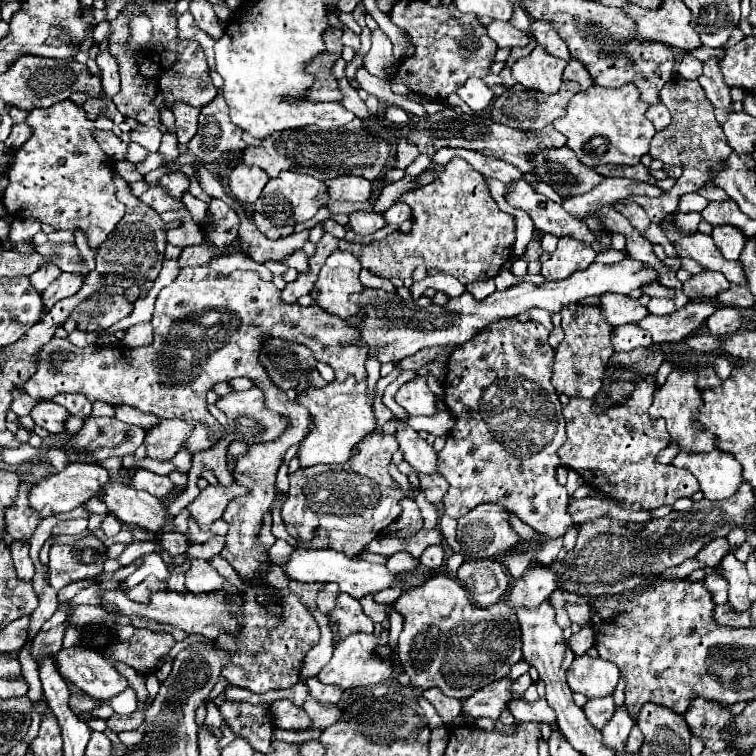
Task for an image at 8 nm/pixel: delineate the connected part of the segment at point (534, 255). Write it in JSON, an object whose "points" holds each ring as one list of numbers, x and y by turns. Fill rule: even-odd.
{"points":[[532,237,532,241,528,243,526,251,522,253,522,259,530,263,530,261,536,261,540,255,542,255,542,247,540,247,540,241,538,241,536,237]]}

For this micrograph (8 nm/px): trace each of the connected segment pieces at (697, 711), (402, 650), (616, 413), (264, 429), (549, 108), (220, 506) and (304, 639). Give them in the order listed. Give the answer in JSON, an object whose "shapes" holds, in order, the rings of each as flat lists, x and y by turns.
{"shapes":[[[698,697,694,699,694,703,690,703,688,711,684,713,684,719,692,735,702,739,706,749,722,751,726,747,726,739,720,737,720,729,730,723,732,713,726,711,720,703,712,703]],[[436,575,426,585,406,589,390,605,406,619,398,643,398,661,414,689,440,687,446,695,466,699,476,689,506,677,510,665,522,659,516,611,504,603,486,609,474,607,466,589,448,575]],[[606,367,606,375,602,381,602,387,598,391,598,395,594,395,592,399,582,399,582,397,570,397,568,405,562,409,562,415,566,419,566,443,560,447,558,455,564,467,574,469,582,475,582,479,594,487,598,493,606,495,606,497,614,497,614,499,622,499,626,501,626,505,630,505,632,509,654,509,654,507,662,507,662,505,672,505,676,499,680,497,692,497,700,487,698,487,698,479,694,479,694,475,686,469,678,469,674,465,662,465,656,461,656,455,662,447,668,445,670,435,666,435,666,427,660,419,650,419,648,407,652,403,652,395,656,391,656,375,642,375,636,373,634,377,634,391,626,397,626,401,622,403,612,403,608,405,602,413,594,413,594,409,598,407,598,399,606,399,606,395,610,393,610,385,616,383,616,379,608,377,608,367]],[[258,387,232,391,220,397,216,407,226,413,234,437,246,445,274,441,286,429,286,419,264,407,264,397]],[[564,83,560,87,558,93,554,95,542,95,542,91,530,91,530,89,518,89,516,85,506,89,496,101,494,101,494,109,492,109,492,119,496,123,504,123,522,131,530,131,530,129,542,129,546,125,550,125,554,119,564,115,564,107,568,105,568,99,578,93,580,87,576,83]],[[232,483,230,487,222,487,222,485,208,485,204,491,200,491,200,495,188,503,188,511,190,511,190,519,194,519,198,525,210,525,212,521,220,519,228,501,244,495,246,489]],[[252,585,246,589,246,593,242,593,242,609,238,611,238,635,218,635,218,639,214,639,214,643,218,643,222,651,230,651,230,663,222,669,222,677,226,677,230,685,244,687,252,693,266,693,270,689,288,689,298,683,304,657,308,649,318,643,320,629,316,619,306,609,306,605,302,605,298,595,292,593,282,595,282,619,278,619,278,615,270,615,270,611,266,611,266,607,262,607,262,603,258,603,256,599,258,587,264,585]]]}

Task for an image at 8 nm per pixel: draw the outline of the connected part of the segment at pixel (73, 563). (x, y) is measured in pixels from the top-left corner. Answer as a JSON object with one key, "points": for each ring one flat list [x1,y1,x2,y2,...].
{"points":[[98,543,98,547,94,547,92,563,84,563,84,549,80,545,52,545,50,563,48,563,50,585,54,589,62,589,70,581,96,577,102,573,104,559,106,559,106,553,104,553,102,543]]}

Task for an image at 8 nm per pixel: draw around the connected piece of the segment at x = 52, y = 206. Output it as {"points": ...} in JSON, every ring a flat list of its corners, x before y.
{"points":[[64,99,52,107,32,109,26,117,26,123,32,129,32,137,18,149,12,151,12,159,8,163,8,187,4,189,2,203,12,217,24,219,34,217,42,223,52,225,54,229,84,229,90,235,90,247,96,249,108,233,114,231,118,221,124,217,124,205,116,199,116,189,112,183,112,163,108,163,106,153,94,139,96,125,88,119,86,111]]}

